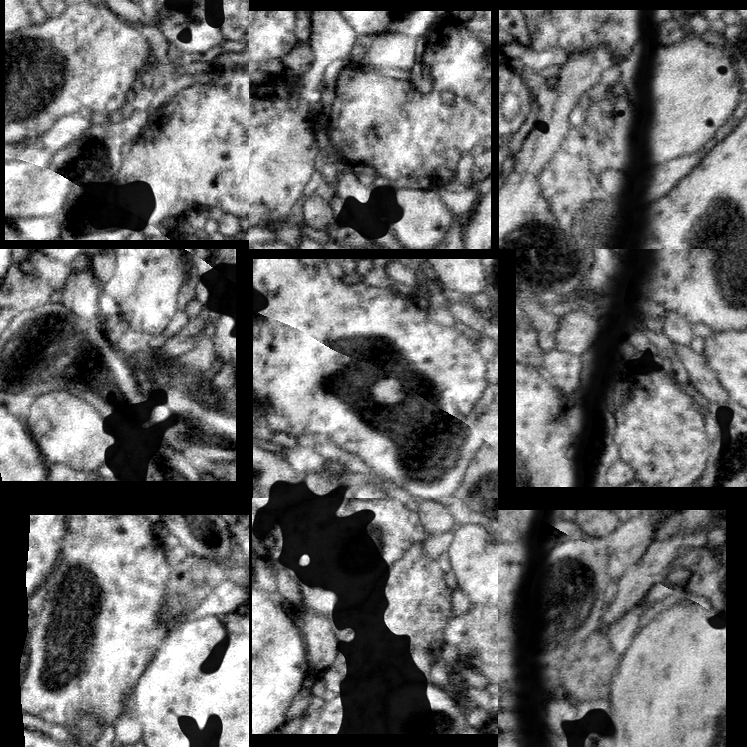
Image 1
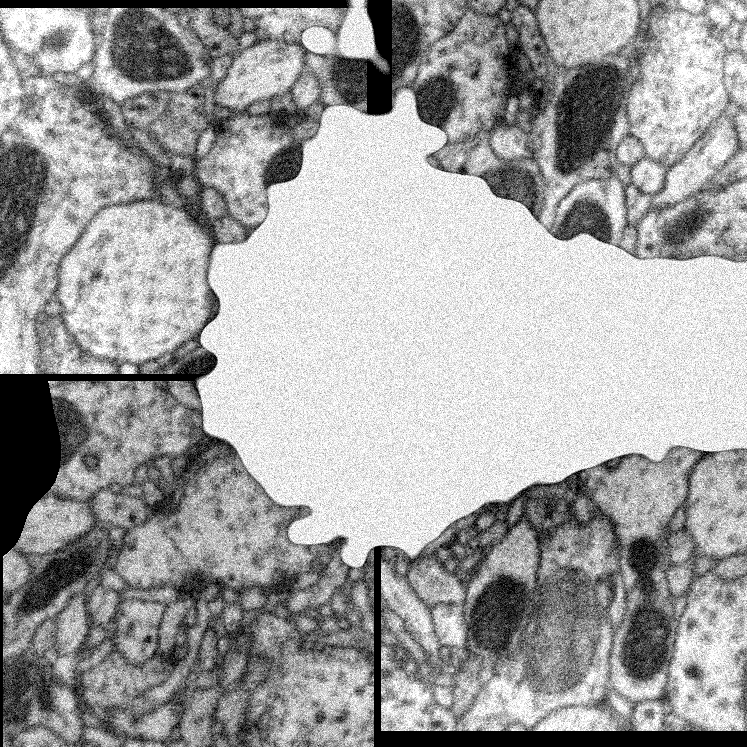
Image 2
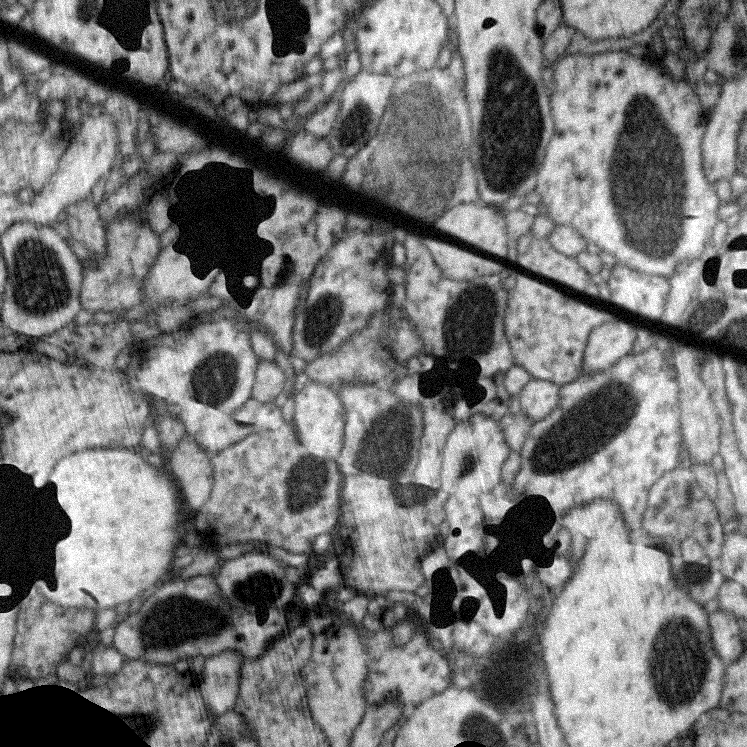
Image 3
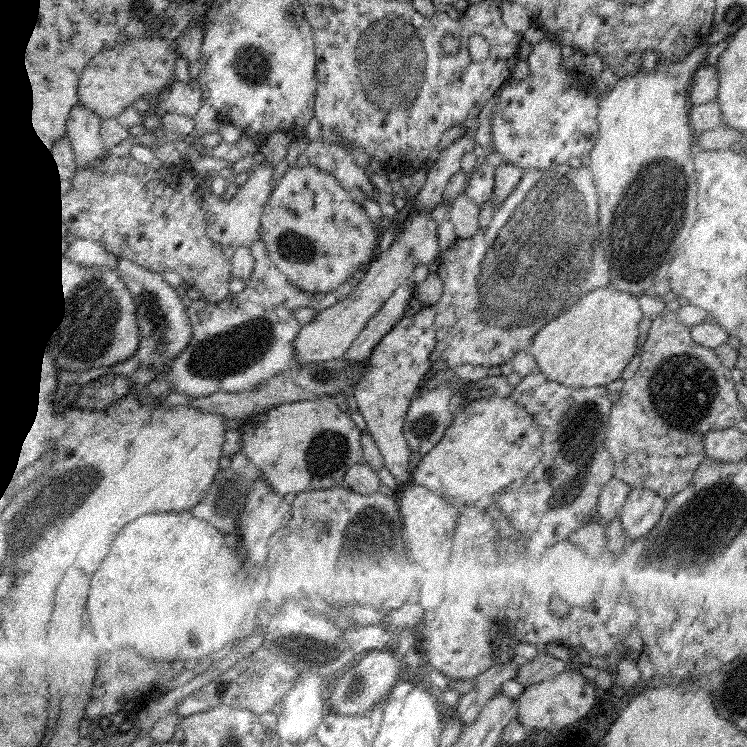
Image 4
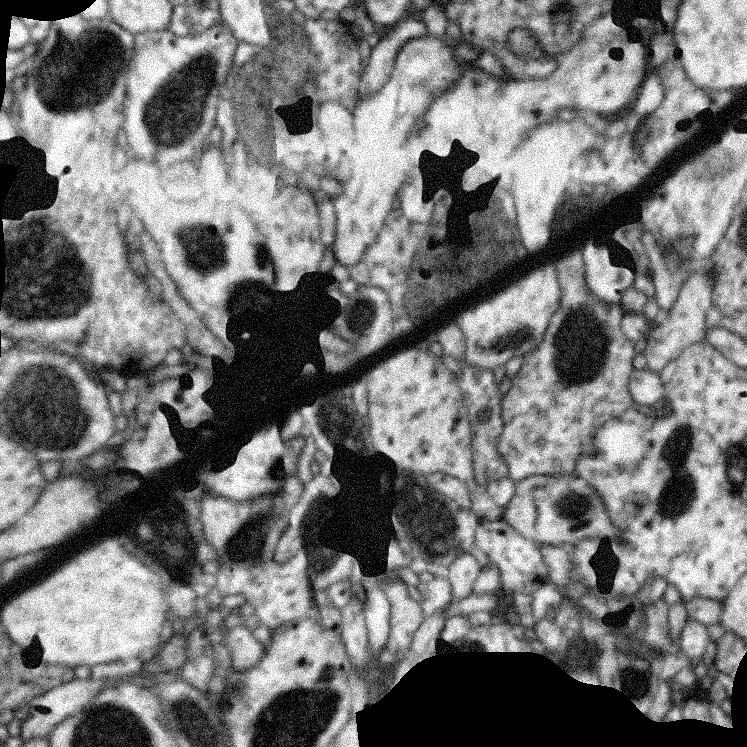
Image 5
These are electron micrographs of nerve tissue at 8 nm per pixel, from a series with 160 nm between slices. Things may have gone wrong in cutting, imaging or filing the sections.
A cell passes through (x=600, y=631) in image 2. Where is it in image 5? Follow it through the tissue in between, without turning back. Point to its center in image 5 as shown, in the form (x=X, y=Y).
(x=447, y=283)

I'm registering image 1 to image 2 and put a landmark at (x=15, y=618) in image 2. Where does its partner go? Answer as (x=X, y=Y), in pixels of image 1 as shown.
(x=18, y=271)

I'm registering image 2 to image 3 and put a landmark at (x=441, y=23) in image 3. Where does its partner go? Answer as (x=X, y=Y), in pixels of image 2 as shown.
(x=584, y=518)

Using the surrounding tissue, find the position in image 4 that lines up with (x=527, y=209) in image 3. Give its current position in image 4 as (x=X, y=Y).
(x=660, y=298)

